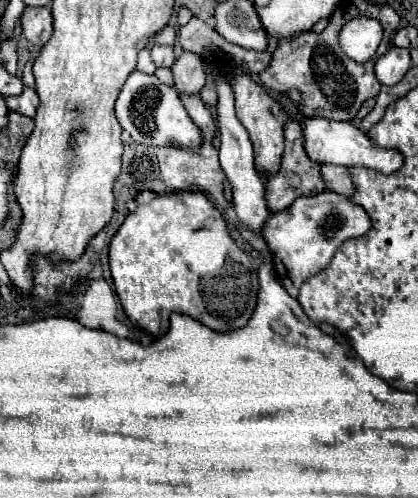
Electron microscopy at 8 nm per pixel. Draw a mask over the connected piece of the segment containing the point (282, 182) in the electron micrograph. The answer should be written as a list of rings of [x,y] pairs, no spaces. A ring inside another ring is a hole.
[[[288,120],[286,128],[284,128],[284,136],[286,136],[286,150],[282,156],[282,166],[278,174],[272,174],[266,178],[266,204],[270,212],[280,212],[286,210],[298,196],[314,196],[324,192],[324,182],[322,176],[318,172],[320,164],[310,160],[302,148],[302,128],[298,122]]]

